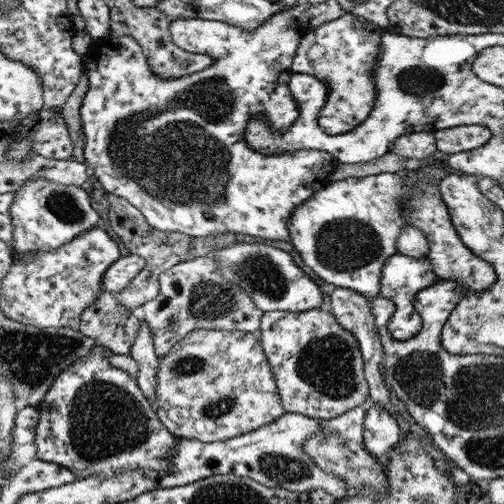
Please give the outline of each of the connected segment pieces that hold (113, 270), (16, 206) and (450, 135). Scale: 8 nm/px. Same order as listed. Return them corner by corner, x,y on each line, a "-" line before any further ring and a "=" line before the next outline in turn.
130,253
118,257
102,275
101,285
106,291
118,294
126,288
132,279
144,268
145,259
=
31,178
15,192
9,213
14,234
10,248
21,253
40,250
42,254
56,252
63,244
76,238
81,232
97,225
100,215
92,205
87,190
80,186
68,186
45,178
=
458,125
435,133
437,150
449,156
475,152
492,137
482,125

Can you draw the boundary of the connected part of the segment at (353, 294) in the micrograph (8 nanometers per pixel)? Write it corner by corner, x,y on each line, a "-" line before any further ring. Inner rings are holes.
336,287
330,296
330,311
332,311
332,315
336,316
336,321
342,326
342,329
352,333
354,339
358,341
362,359
364,359
364,375
369,386
371,402
382,405
382,408
385,408
389,413
392,412
388,388
380,369
380,364
383,363
384,359
383,346
378,336
368,299
356,291
350,291
349,288

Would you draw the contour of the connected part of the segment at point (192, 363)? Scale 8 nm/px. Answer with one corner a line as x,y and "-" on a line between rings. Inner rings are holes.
201,329
159,358
154,406
170,435
206,444
224,442
286,414
264,353
258,332

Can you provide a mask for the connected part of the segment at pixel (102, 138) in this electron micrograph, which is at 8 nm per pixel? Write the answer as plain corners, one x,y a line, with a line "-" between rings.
284,9
275,12
268,20
259,24
251,31
244,30
219,20
174,19
172,22
173,41
182,49
192,53
207,54
214,61
210,66
180,78
165,79
157,77
149,64
144,59
144,52
140,43
134,40
134,37
119,36
115,37
108,34
101,39
93,39
88,52
83,55
83,69
88,74
88,91
82,98
80,106
80,120
82,120
81,132
83,132
83,145
78,151
77,157
87,163
98,182
102,184
102,190
106,193
112,193
116,196
125,198
135,206
146,218
147,223
156,230
164,232
182,232
193,238
203,238
211,234
248,234
248,236
258,236
258,238
270,238
270,240
291,240
288,229
286,228
291,212
299,204
309,199
315,192
322,190
328,182
332,180
332,173
338,165
337,160
329,153
314,149
298,149
295,151
282,151
275,155
266,156
264,153
254,150
244,137
249,120
252,114
264,114
265,120
271,124
274,131
286,131
295,119
298,118
299,108
297,102
293,99
288,81
291,77
291,64
296,56
297,48
301,39
301,33
291,24
295,22
292,10

